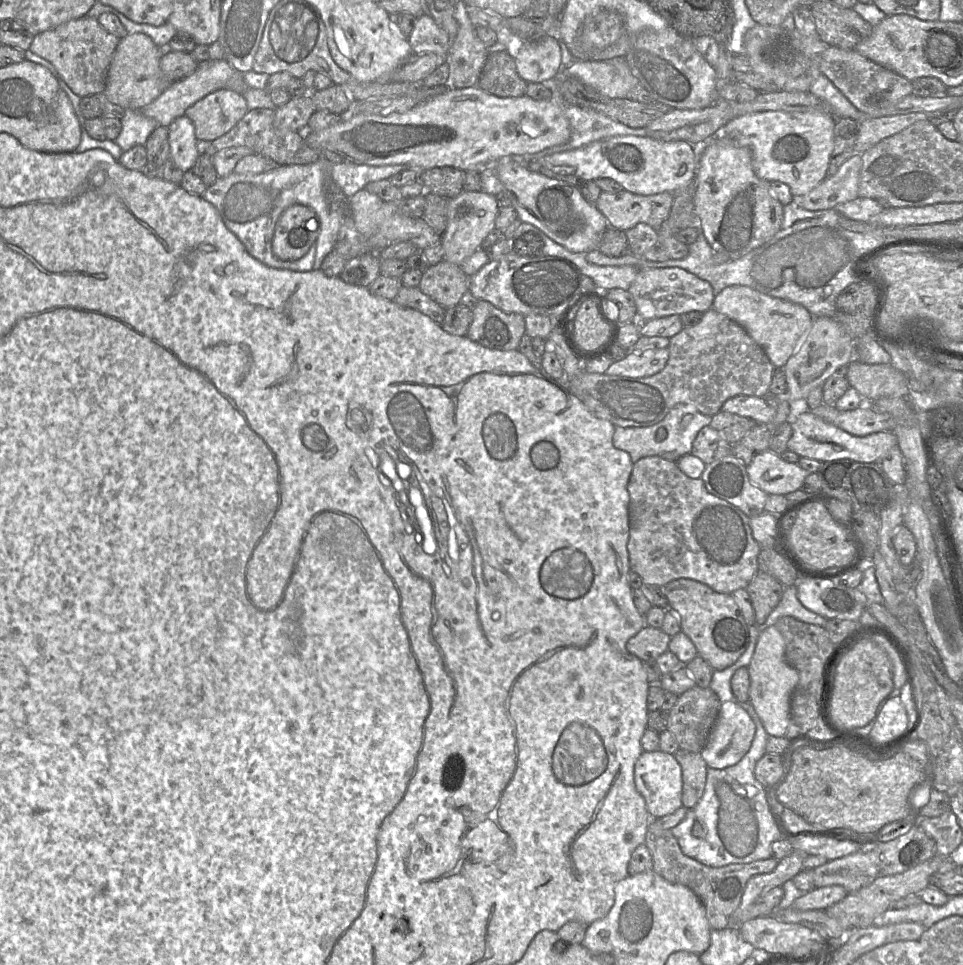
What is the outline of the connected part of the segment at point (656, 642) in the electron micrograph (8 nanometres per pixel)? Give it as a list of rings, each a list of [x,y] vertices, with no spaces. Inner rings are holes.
[[[645,625],[626,644],[626,649],[643,662],[656,660],[661,654],[669,650],[671,637],[659,628]]]

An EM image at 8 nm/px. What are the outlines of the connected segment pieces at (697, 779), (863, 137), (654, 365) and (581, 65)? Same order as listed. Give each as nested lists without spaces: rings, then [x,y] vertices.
[[[678,749],[674,754],[682,769],[682,804],[693,808],[703,796],[707,776],[707,763],[701,753]]]
[[[924,112],[866,118],[859,123],[855,153],[862,154],[881,140],[897,134],[913,123],[922,120],[929,120]]]
[[[667,347],[642,353],[629,351],[624,359],[612,363],[605,373],[634,378],[649,377],[660,372],[667,364],[668,359]]]
[[[625,57],[603,61],[577,61],[570,65],[569,73],[584,85],[592,86],[610,98],[626,98],[639,80],[632,74]]]

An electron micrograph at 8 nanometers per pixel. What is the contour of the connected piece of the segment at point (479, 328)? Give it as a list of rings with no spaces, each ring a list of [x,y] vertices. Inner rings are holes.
[[[479,300],[473,308],[473,321],[467,337],[491,349],[516,350],[525,334],[525,316],[519,313],[507,313],[485,300]]]

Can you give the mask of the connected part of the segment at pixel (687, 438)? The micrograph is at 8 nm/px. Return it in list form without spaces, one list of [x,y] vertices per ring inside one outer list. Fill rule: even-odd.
[[[688,404],[675,405],[659,423],[648,427],[616,426],[613,434],[615,448],[629,453],[632,463],[647,456],[660,456],[662,452],[675,452],[679,456],[691,454],[693,442],[698,432],[710,425],[712,416],[700,413]]]

